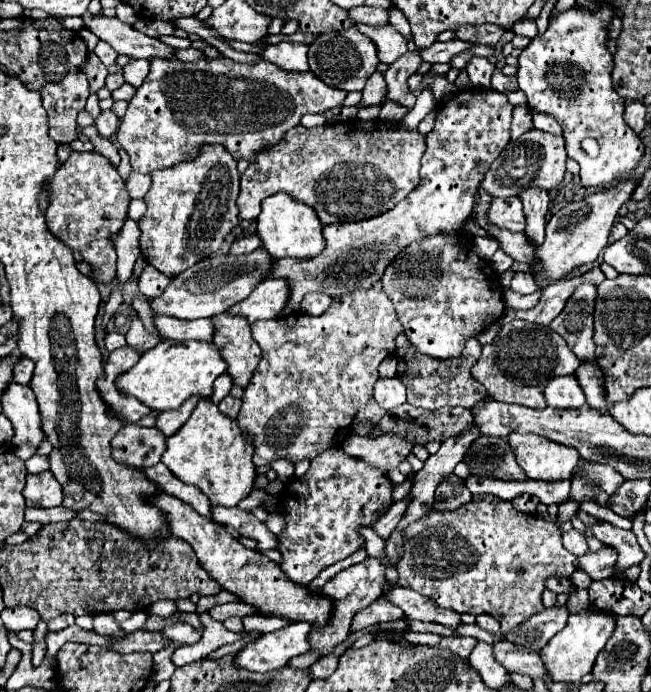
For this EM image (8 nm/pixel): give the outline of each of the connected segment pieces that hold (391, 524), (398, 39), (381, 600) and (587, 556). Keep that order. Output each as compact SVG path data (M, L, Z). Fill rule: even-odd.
M407 494L401 502L395 502L395 504L391 506L391 510L375 524L375 532L377 532L383 540L387 540L387 538L391 536L391 532L395 530L395 526L401 522L401 518L403 518L403 514L405 514L405 510L407 510L409 500L411 500L411 496Z
M357 24L359 32L367 34L375 46L377 46L377 58L383 64L393 64L399 56L403 56L407 52L407 42L405 38L389 24L387 28L369 28L365 24Z
M379 596L371 606L359 610L351 622L351 630L349 634L381 624L381 622L393 622L393 620L403 620L405 614L403 610L399 610L395 604L391 604L385 596Z
M611 547L602 548L597 552L587 550L577 558L577 568L591 576L591 580L605 580L617 574L617 554Z

